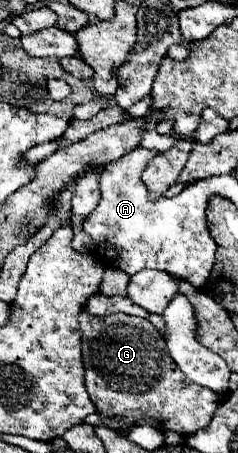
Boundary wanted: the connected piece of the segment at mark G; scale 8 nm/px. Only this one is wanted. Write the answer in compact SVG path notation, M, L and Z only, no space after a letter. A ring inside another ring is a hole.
M114 313L106 317L80 315L80 331L88 395L96 407L96 413L100 413L102 419L120 417L120 425L116 431L128 431L134 425L150 425L158 431L178 431L178 435L186 437L196 433L198 429L204 429L210 423L220 401L218 395L208 387L192 383L186 375L182 375L178 365L168 355L166 341L148 319L138 319L124 313Z

